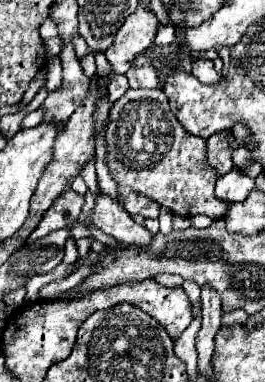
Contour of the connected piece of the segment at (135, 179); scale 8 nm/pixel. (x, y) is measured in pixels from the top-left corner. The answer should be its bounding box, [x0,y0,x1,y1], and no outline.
[104,89,228,219]

